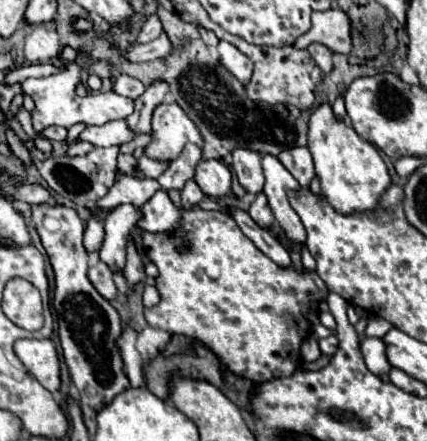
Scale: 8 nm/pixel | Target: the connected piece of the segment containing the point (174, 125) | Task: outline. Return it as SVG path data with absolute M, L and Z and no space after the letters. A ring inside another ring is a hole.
M159 104L153 112L153 132L151 132L151 142L145 146L145 156L151 160L159 160L159 162L171 162L175 160L185 144L193 142L195 146L203 146L203 138L197 130L197 126L189 120L189 116L181 110L179 104Z

